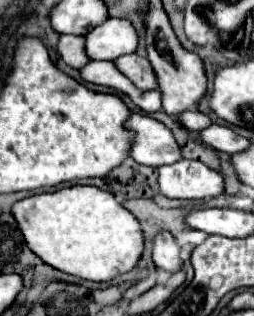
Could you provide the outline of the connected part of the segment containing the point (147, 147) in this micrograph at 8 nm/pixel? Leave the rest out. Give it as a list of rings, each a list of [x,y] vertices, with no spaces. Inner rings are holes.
[[[132,113],[124,123],[124,127],[126,131],[134,133],[130,157],[136,163],[148,167],[162,167],[172,165],[180,159],[180,147],[174,135],[160,121],[140,113]]]

